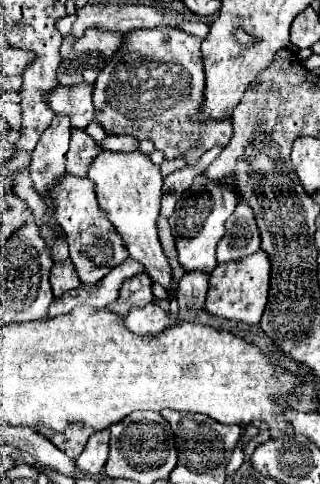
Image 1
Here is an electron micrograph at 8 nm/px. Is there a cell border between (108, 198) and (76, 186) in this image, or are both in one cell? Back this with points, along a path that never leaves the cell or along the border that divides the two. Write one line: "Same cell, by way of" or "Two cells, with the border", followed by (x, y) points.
Two cells, with the border (86, 176), (89, 180), (93, 181), (99, 206), (108, 214), (113, 228), (123, 237), (129, 256)

